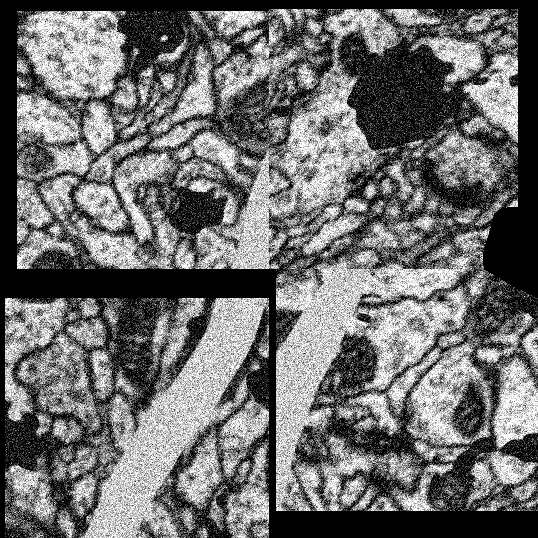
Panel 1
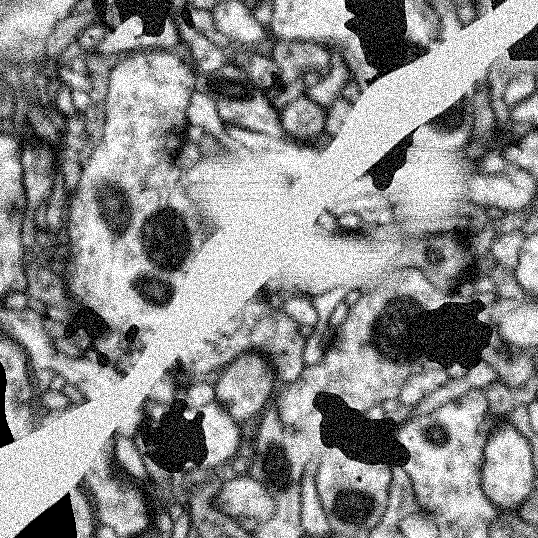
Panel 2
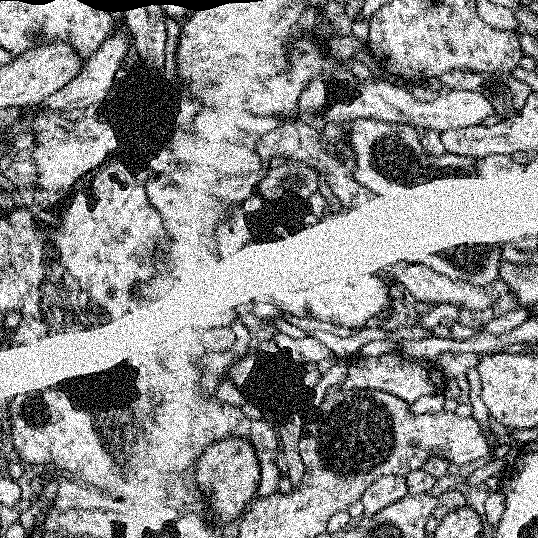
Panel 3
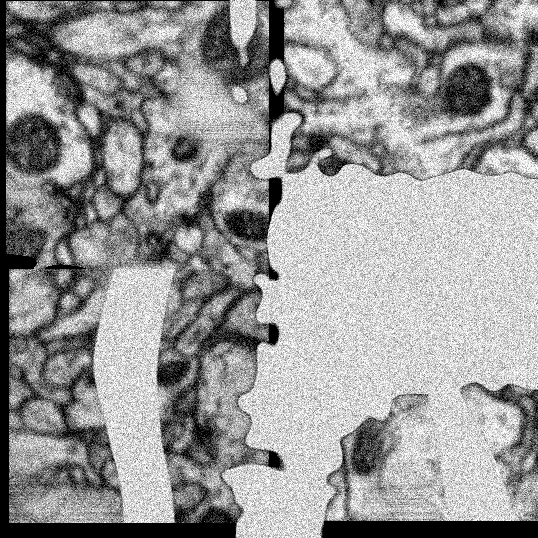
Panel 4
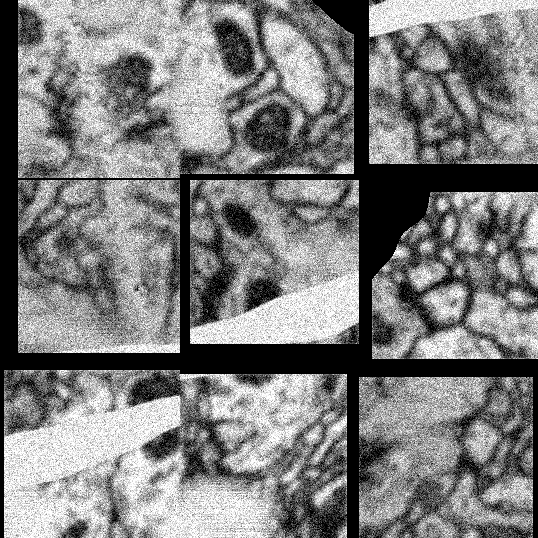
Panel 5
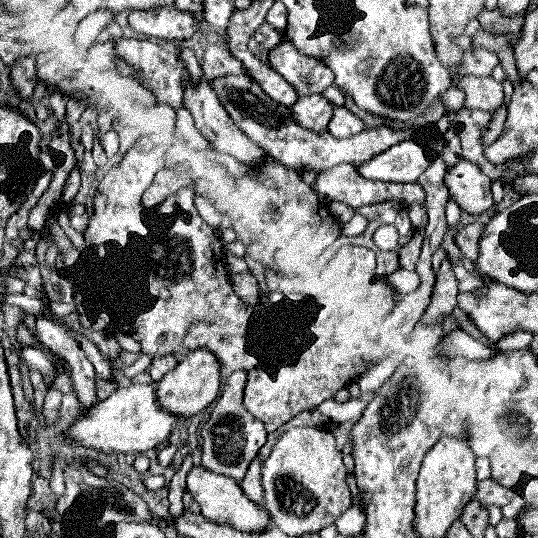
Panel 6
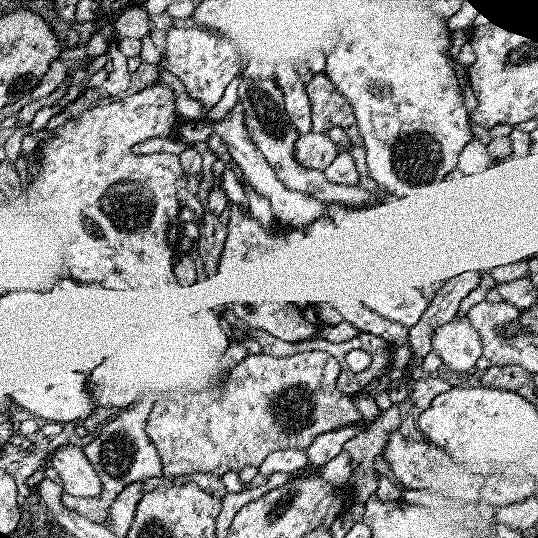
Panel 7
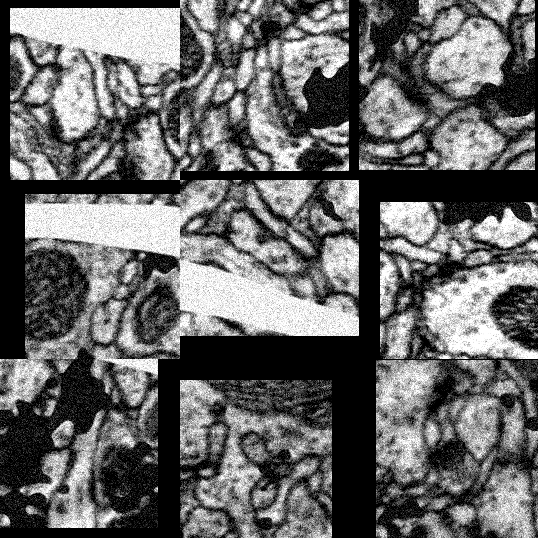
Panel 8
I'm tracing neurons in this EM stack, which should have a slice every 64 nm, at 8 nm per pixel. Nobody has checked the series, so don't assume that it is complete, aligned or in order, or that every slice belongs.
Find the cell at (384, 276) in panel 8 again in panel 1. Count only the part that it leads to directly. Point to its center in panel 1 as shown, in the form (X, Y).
(77, 47)

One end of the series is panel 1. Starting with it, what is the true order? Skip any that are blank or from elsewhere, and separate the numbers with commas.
1, 5, 6, 7, 2, 4, 3, 8

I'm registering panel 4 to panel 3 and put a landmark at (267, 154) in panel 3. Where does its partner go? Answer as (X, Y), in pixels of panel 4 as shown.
(32, 364)

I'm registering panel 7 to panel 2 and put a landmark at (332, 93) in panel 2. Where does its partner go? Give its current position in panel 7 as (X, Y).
(341, 152)

